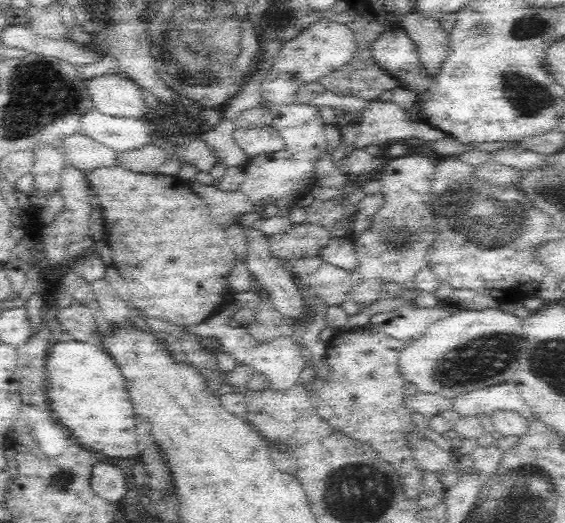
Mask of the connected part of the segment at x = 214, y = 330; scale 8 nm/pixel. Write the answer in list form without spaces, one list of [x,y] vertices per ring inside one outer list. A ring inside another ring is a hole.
[[[229,304],[226,309],[217,312],[211,318],[201,322],[201,324],[189,324],[189,326],[181,326],[185,331],[199,335],[201,338],[218,338],[221,341],[219,352],[229,354],[237,364],[248,364],[255,368],[257,373],[263,374],[267,379],[267,386],[273,391],[284,391],[298,384],[297,378],[305,358],[301,351],[305,349],[302,342],[296,340],[293,336],[281,336],[281,338],[273,338],[266,343],[260,343],[253,340],[248,333],[246,327],[231,327],[229,322],[232,319],[234,312],[238,308],[235,305]]]

